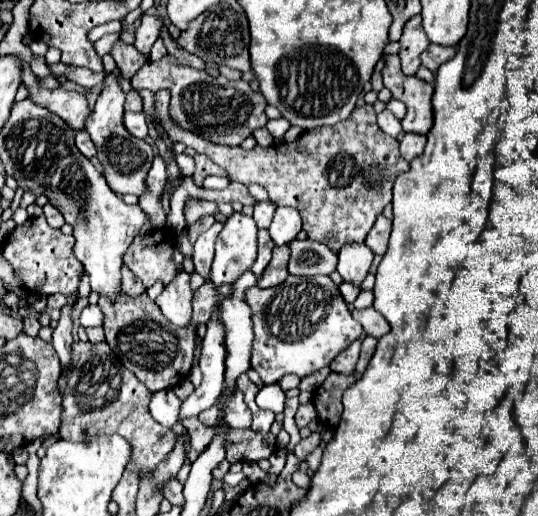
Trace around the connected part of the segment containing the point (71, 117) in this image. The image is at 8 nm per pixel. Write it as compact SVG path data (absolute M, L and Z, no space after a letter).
M23 61L22 66L22 80L30 88L30 98L36 104L58 114L72 130L82 130L88 116L92 114L86 98L78 92L70 92L70 90L64 90L64 88L56 88L56 90L40 88L29 64Z

